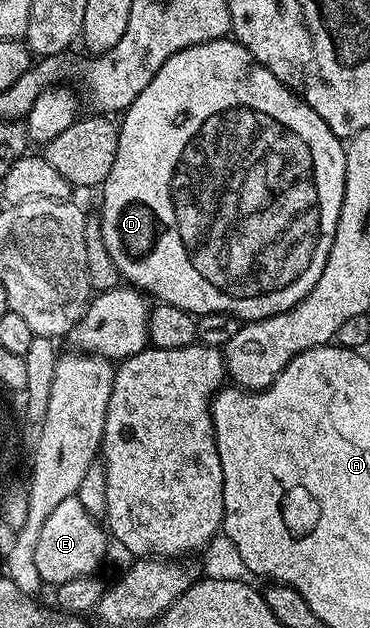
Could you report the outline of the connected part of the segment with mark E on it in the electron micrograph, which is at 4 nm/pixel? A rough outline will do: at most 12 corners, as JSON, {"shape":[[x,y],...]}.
{"shape":[[74,496],[35,544],[42,583],[96,575],[111,538]]}

